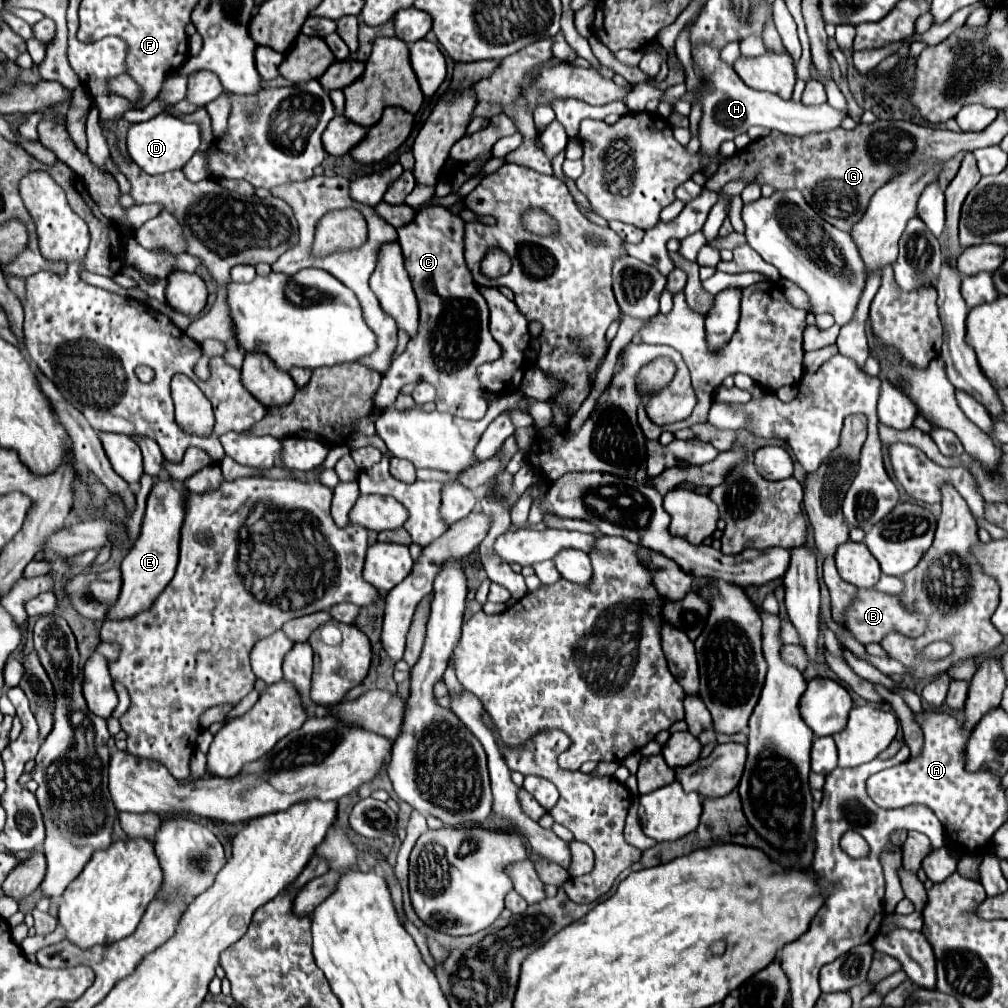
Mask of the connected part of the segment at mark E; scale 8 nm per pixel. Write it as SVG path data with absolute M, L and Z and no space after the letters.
M157 481L153 485L147 497L147 511L141 535L121 563L121 573L123 573L121 595L117 603L107 611L107 619L113 621L131 619L151 609L155 599L169 585L179 561L179 533L183 525L183 509L185 509L185 495L183 491L177 491L171 481Z

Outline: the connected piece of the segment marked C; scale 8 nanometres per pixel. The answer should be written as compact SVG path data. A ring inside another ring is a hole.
M425 207L397 233L405 269L419 301L419 333L383 375L373 405L379 411L391 407L403 385L423 379L437 389L437 411L471 421L481 419L485 417L487 401L481 399L475 369L485 361L499 359L503 347L489 333L485 297L463 259L463 219L445 207Z

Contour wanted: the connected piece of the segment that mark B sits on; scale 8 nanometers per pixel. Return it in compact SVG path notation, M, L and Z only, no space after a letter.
M859 589L855 603L847 611L847 629L865 645L869 641L879 643L889 631L899 631L907 637L919 637L925 631L925 619L919 613L909 613L901 607L897 597L883 595L871 589Z

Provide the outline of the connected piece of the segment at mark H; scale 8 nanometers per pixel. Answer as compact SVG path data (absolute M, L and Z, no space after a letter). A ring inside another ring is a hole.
M699 43L691 51L693 67L699 71L699 85L693 91L687 91L681 101L687 101L691 105L701 105L701 123L699 123L699 141L701 141L701 165L703 175L707 179L713 177L719 165L719 149L723 141L731 141L737 135L745 133L749 127L759 125L767 129L777 129L787 135L807 135L807 133L819 133L827 129L839 127L841 119L845 117L843 111L837 111L829 107L827 103L819 107L807 107L803 103L785 101L773 93L757 91L747 85L743 85L741 77L735 73L735 69L725 63L719 55L719 49L709 47L707 43Z

